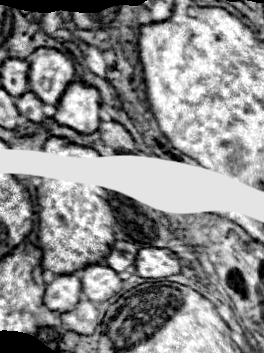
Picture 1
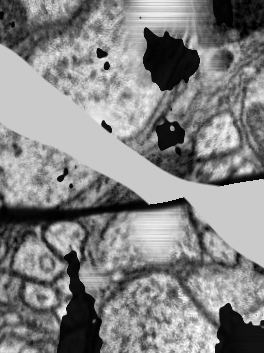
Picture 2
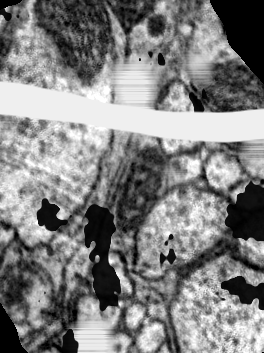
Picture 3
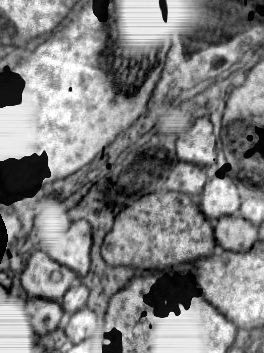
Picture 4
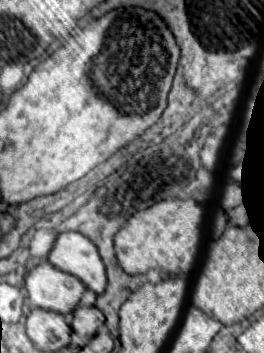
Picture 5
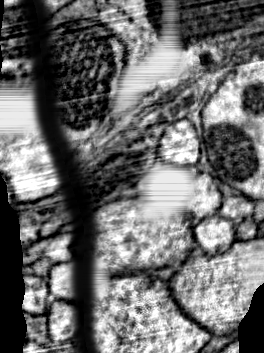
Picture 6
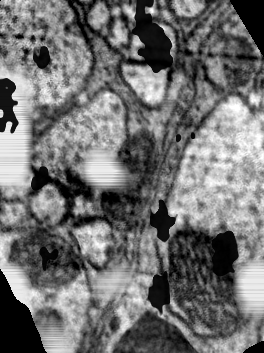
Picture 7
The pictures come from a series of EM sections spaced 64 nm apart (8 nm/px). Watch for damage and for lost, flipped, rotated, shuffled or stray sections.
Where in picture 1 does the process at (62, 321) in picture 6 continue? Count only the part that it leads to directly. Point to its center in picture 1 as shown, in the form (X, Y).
(13, 76)

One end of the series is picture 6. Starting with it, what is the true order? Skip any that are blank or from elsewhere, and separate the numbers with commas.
6, 5, 7, 4, 3, 2, 1

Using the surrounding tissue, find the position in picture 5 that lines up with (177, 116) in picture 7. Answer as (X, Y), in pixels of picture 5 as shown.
(68, 208)

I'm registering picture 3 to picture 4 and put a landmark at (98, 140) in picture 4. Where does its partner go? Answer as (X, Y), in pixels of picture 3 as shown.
(86, 174)

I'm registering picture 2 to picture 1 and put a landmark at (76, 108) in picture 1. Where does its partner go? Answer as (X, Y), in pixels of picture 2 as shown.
(67, 238)

